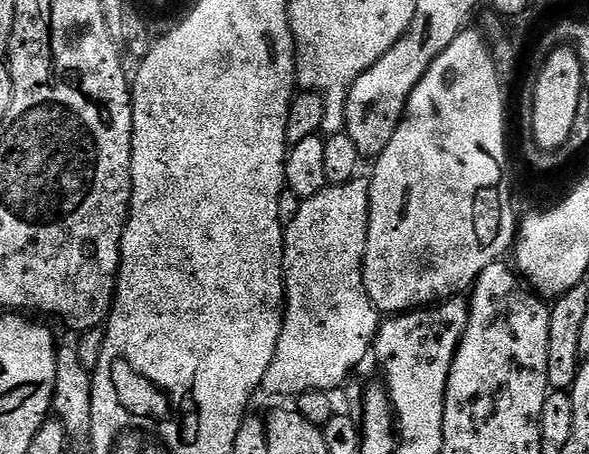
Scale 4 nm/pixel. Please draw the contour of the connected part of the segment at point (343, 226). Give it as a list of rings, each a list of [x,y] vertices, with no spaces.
[[[356,178],[347,184],[331,184],[323,188],[315,196],[304,199],[302,206],[297,210],[297,218],[286,221],[283,233],[283,267],[285,269],[285,283],[287,286],[287,310],[283,317],[283,329],[281,338],[277,342],[277,354],[273,354],[273,362],[269,362],[269,370],[265,370],[262,391],[271,396],[298,397],[305,391],[331,392],[339,388],[351,376],[351,371],[366,358],[367,352],[372,351],[375,335],[379,333],[381,313],[372,302],[367,287],[363,281],[363,259],[367,249],[367,231],[369,230],[369,218],[371,217],[371,193],[366,179]]]

